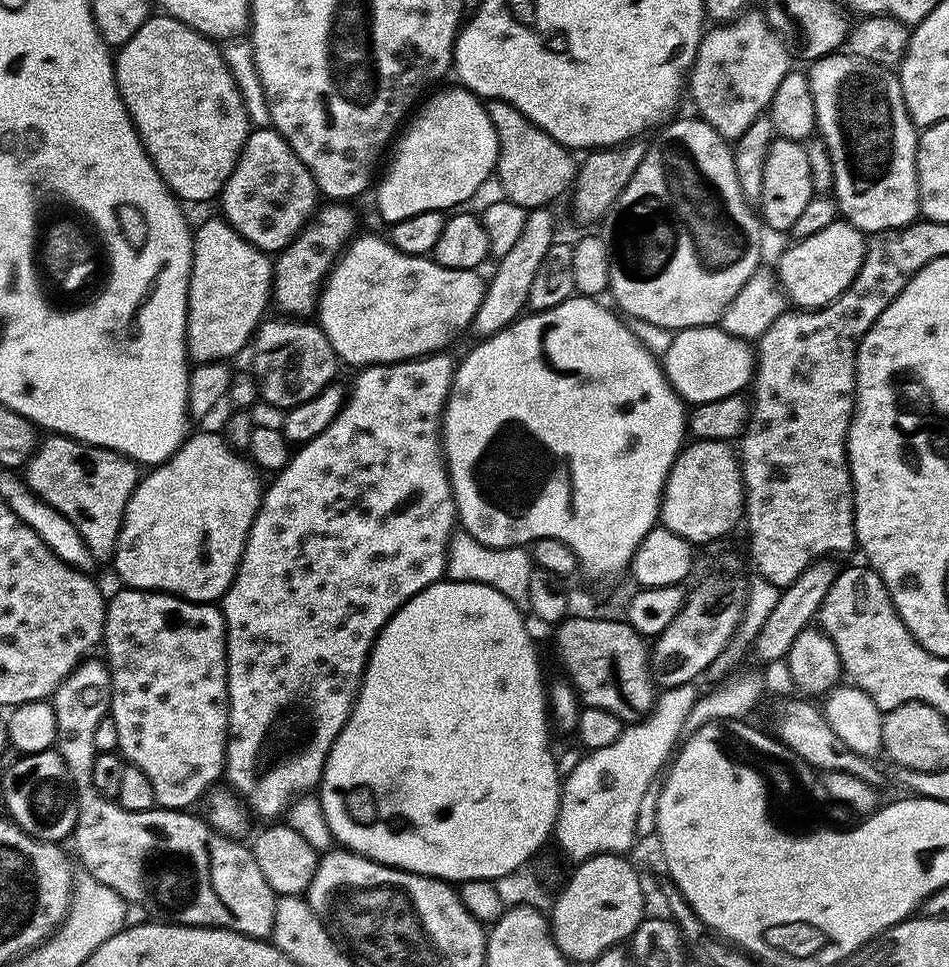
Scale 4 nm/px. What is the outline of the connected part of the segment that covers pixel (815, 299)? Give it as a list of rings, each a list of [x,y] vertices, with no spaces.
[[[843,218],[814,234],[797,239],[780,256],[778,284],[787,299],[797,304],[800,310],[827,308],[833,300],[854,282],[862,266],[866,243],[865,233]]]

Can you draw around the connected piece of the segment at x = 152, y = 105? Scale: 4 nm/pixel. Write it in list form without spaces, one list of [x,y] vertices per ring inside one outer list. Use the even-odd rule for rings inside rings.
[[[167,14],[159,15],[149,15],[148,20],[138,26],[138,34],[119,45],[114,56],[116,89],[120,91],[120,97],[152,159],[152,165],[172,195],[184,202],[215,201],[223,192],[224,184],[238,162],[240,151],[248,141],[248,111],[236,88],[236,79],[224,60],[223,51],[219,47],[216,49],[217,45],[209,37],[195,32],[181,20],[175,20]]]

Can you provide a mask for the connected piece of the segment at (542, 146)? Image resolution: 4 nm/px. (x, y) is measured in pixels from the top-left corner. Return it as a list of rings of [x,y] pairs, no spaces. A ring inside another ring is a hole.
[[[489,100],[486,107],[488,117],[496,131],[500,143],[500,153],[496,159],[495,179],[500,179],[500,188],[503,199],[514,202],[520,208],[531,210],[551,205],[551,200],[556,200],[560,195],[567,193],[573,187],[578,171],[578,160],[569,149],[558,143],[550,134],[546,134],[537,124],[527,120],[513,104],[504,100]]]

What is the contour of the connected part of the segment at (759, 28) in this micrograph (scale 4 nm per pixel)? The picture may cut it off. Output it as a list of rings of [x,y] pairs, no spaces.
[[[752,10],[735,22],[712,26],[700,39],[686,88],[692,91],[699,119],[706,121],[726,141],[734,142],[746,134],[754,118],[765,115],[772,104],[778,82],[790,70],[787,44],[768,25],[759,11]]]

